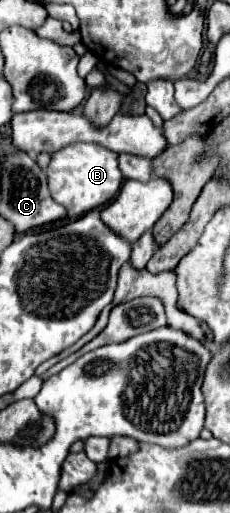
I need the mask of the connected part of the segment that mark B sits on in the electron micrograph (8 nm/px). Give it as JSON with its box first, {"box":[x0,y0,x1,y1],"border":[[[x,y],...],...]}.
{"box":[47,142,123,218],"border":[[[77,142],[75,146],[67,146],[51,154],[47,176],[53,200],[67,208],[69,218],[77,218],[81,214],[87,214],[89,210],[109,204],[123,184],[117,154],[99,144],[87,144],[87,142]]]}

